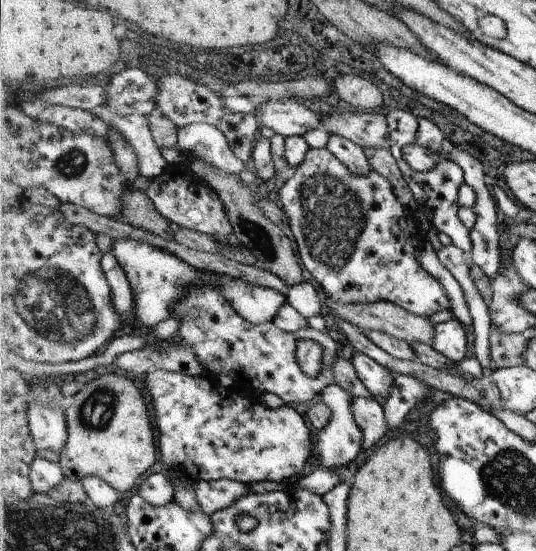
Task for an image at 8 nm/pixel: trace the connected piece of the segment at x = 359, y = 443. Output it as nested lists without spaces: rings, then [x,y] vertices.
[[[331,384],[324,388],[320,393],[320,400],[330,408],[330,422],[318,432],[318,441],[316,442],[316,452],[320,456],[320,464],[324,464],[324,469],[340,468],[350,464],[363,448],[364,436],[363,430],[356,424],[355,414],[351,410],[352,394],[340,388],[338,384]]]

